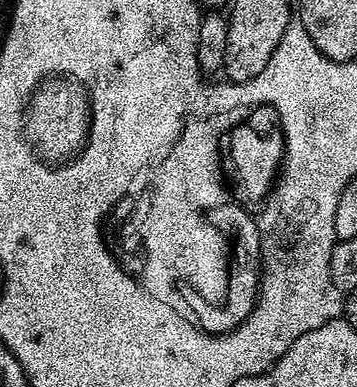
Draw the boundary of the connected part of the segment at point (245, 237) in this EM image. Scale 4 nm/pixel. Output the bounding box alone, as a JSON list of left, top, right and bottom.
[188,209,266,339]

